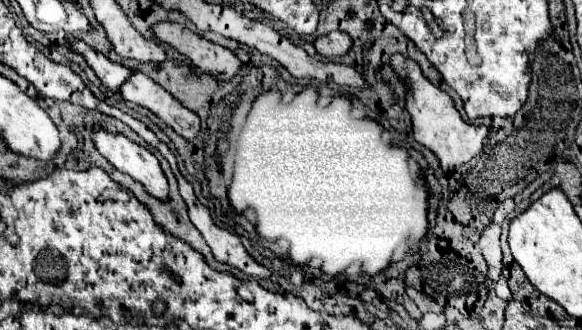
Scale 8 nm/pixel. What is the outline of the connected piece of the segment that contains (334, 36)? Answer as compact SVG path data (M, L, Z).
M331 32L331 34L325 34L321 38L315 40L315 48L321 56L325 58L333 58L333 56L343 56L349 52L349 48L353 46L351 42L351 36L349 34L343 34L343 32Z

